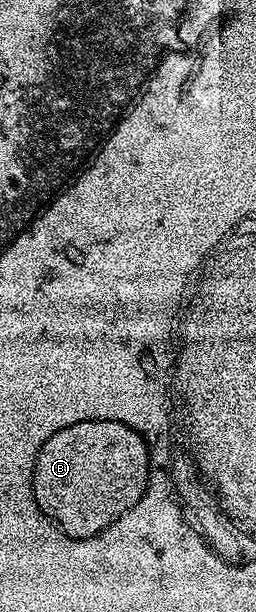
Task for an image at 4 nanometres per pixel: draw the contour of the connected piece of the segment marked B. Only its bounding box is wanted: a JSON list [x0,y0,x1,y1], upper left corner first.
[32,421,148,539]

